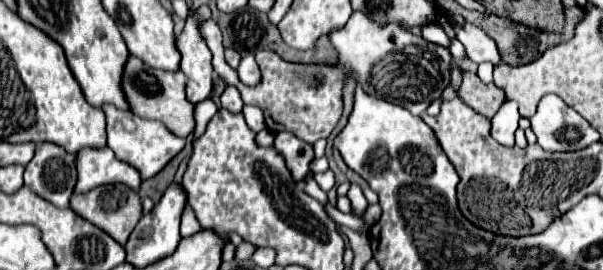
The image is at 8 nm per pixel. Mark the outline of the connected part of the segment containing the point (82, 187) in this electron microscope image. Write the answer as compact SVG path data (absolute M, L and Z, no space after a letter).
M109 147L103 149L81 149L77 153L77 185L75 193L87 193L99 185L125 183L135 191L141 185L139 173L119 161Z

